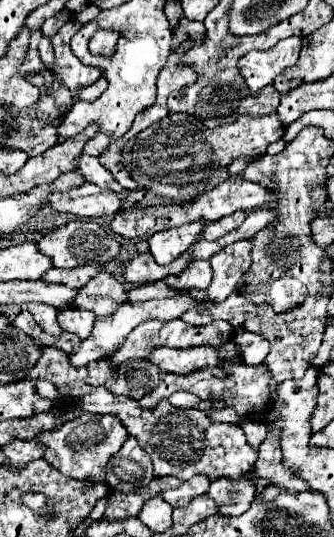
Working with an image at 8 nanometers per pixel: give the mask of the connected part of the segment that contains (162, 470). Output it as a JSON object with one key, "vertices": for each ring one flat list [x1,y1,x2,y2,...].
{"vertices":[[46,349,38,365,28,371,26,379,46,379,54,383,60,399,76,399,90,413,116,415,124,423,128,433,134,435,142,449,152,457,156,477,174,475,182,481,188,481,194,475,206,475,210,481,226,477,232,481,250,479,252,483,260,483,260,487,266,487,270,483,266,479,256,479,254,465,258,452,248,445,246,435,238,425,216,423,210,417,206,417,204,411,198,409,178,409,170,405,168,399,164,399,154,411,142,411,138,403,132,399,118,397,106,391,104,387,86,385,86,367,70,367,68,355,60,349]]}

